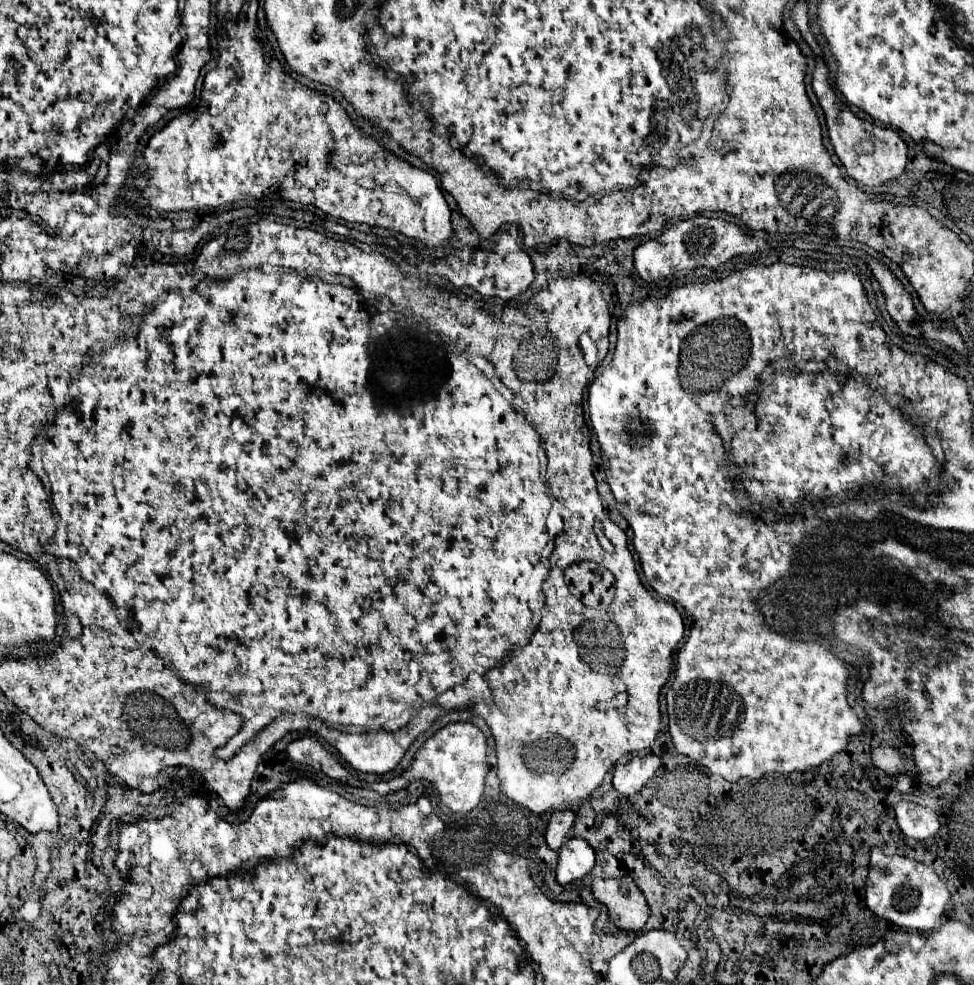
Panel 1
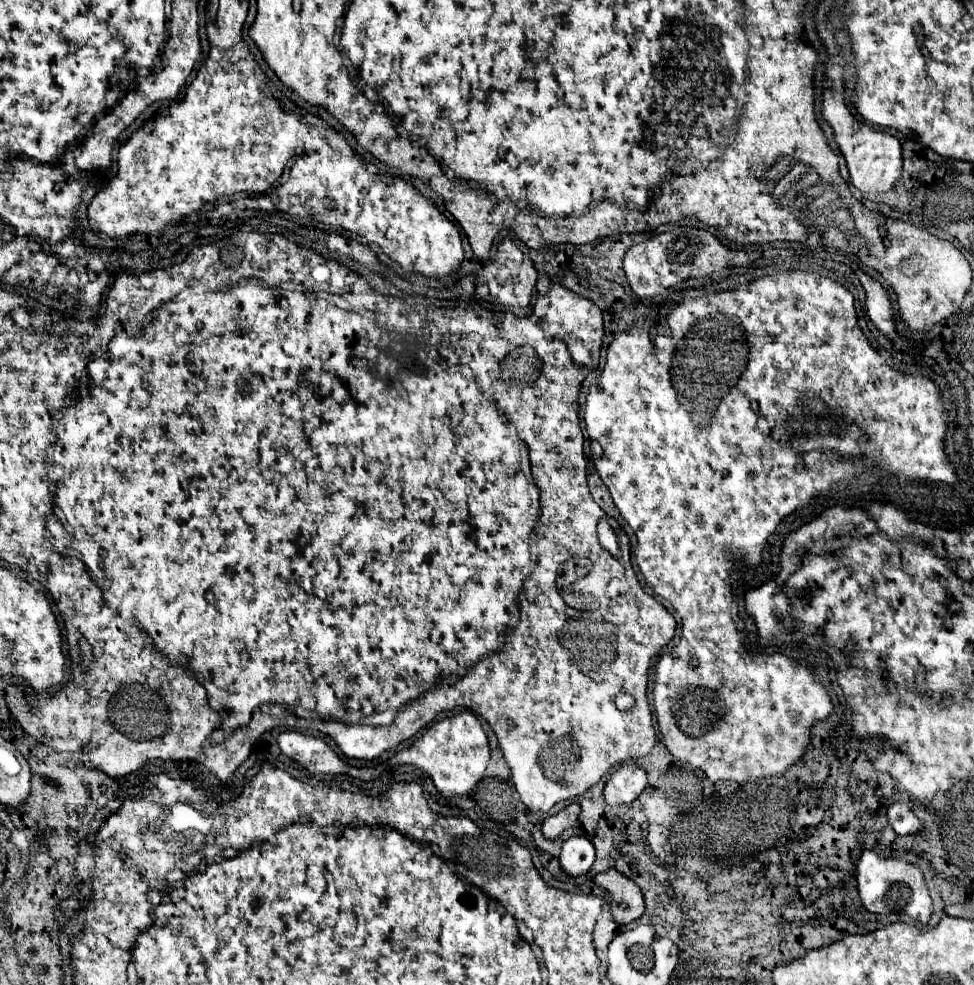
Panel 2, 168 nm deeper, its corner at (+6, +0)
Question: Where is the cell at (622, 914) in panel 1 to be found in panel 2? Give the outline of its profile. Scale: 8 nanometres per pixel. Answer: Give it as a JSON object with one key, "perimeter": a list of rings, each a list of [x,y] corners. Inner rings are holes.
{"perimeter":[[[608,869],[608,871],[598,873],[594,877],[594,883],[612,895],[610,909],[612,909],[612,917],[618,925],[628,925],[642,917],[644,897],[642,897],[640,887],[632,879],[624,877],[616,869]]]}

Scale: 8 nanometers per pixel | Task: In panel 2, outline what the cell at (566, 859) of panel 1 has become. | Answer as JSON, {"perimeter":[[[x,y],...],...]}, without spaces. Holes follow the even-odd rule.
{"perimeter":[[[570,837],[564,841],[560,865],[568,875],[584,875],[594,863],[594,845],[588,837]]]}

